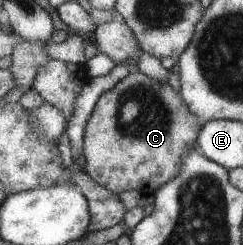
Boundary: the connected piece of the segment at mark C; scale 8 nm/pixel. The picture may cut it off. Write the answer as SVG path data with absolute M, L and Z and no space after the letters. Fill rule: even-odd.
M130 69L128 75L125 75L118 83L114 84L113 88L106 90L100 97L98 97L92 108L91 114L88 116L86 123L84 124L82 141L85 157L85 173L90 176L92 181L95 181L98 185L105 187L107 190L110 190L115 194L118 194L121 191L131 191L135 189L151 194L156 188L159 188L160 185L170 181L172 177L177 174L180 156L183 156L183 153L188 148L194 147L196 136L201 127L202 121L190 112L187 105L179 96L179 93L174 93L167 83L160 83L156 80L149 79L146 75L139 72L138 69Z

